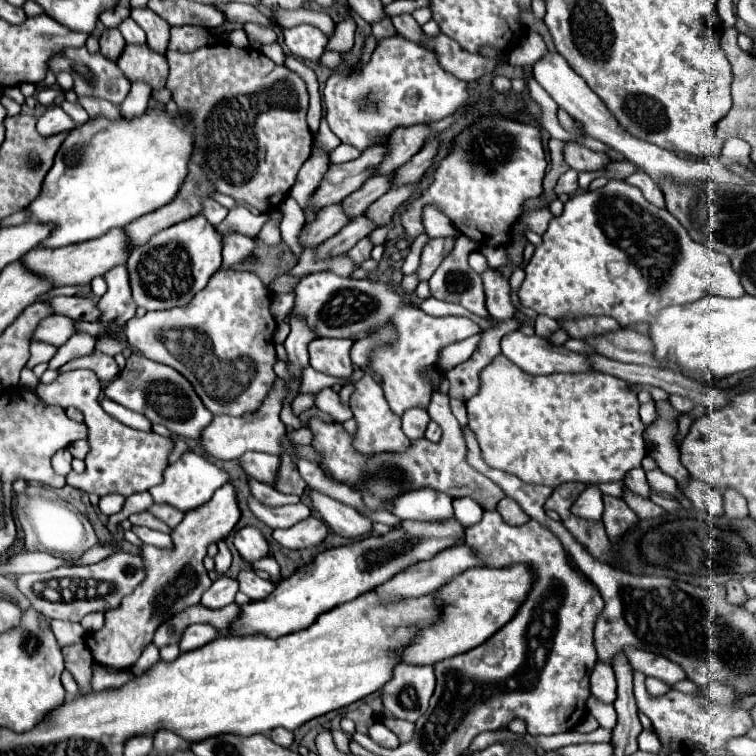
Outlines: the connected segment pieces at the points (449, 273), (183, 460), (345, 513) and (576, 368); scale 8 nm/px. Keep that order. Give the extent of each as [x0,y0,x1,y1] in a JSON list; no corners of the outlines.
[[429,236,489,318],[149,452,227,512],[309,490,371,538],[501,332,591,374]]

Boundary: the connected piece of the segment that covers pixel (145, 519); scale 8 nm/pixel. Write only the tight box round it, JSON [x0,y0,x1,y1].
[129,512,171,534]

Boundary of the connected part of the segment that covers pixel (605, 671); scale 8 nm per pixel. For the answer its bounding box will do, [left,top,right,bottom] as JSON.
[591,662,615,702]

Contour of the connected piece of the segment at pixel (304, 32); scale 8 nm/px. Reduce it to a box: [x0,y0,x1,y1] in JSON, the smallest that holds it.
[283,24,329,62]

